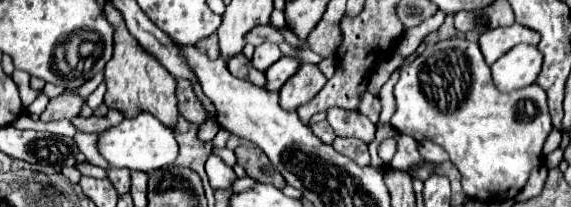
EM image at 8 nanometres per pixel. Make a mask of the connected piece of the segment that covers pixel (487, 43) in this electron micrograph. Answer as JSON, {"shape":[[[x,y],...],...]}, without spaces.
{"shape":[[[513,24],[507,28],[495,28],[489,32],[483,32],[479,38],[481,52],[487,60],[487,64],[493,64],[497,58],[501,58],[505,52],[509,52],[517,44],[539,44],[539,34],[531,28]]]}

